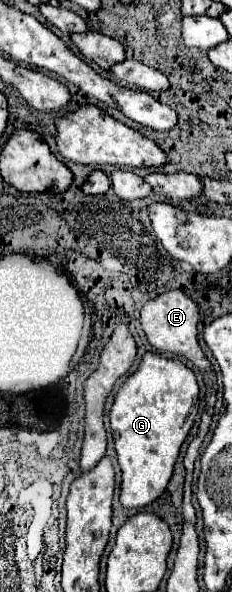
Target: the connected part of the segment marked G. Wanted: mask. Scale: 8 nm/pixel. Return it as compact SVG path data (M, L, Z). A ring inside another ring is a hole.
M147 352L141 366L115 394L109 414L119 456L121 476L121 504L131 510L145 508L155 502L167 488L181 444L197 416L199 386L191 368L179 360L169 360Z

